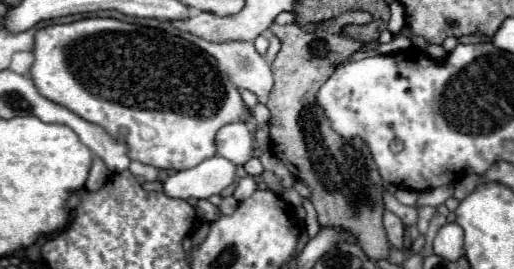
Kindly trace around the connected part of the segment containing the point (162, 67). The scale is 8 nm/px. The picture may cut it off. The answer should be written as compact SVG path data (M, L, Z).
M89 17L67 25L53 23L37 29L33 55L31 79L45 99L103 127L109 135L129 145L133 161L157 169L191 169L199 165L199 161L213 157L217 153L217 131L229 123L247 123L251 115L237 87L227 79L227 75L219 73L215 59L193 43L161 29L101 17Z

